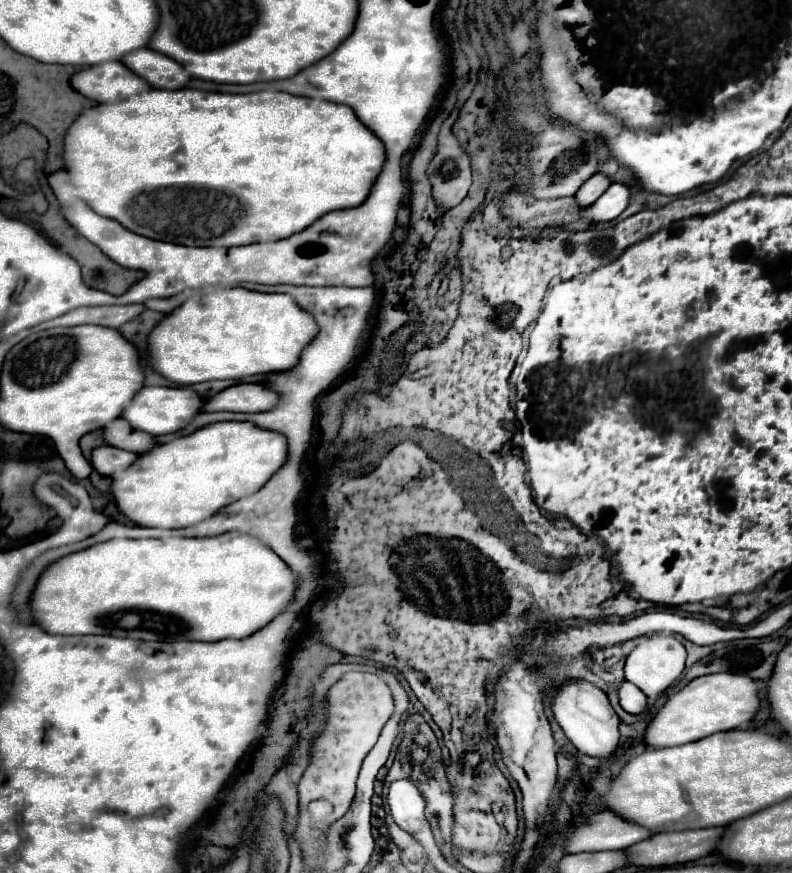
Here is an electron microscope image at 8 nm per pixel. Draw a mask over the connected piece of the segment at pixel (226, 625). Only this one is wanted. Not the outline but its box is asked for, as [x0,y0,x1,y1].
[30,533,296,641]

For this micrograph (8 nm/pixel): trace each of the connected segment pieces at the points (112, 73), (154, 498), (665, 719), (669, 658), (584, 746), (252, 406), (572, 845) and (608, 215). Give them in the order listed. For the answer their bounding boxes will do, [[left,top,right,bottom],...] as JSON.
[[70,61,150,103],[112,423,286,529],[644,673,760,749],[624,633,686,697],[552,679,620,757],[202,383,278,413],[564,811,652,853],[586,183,630,223]]

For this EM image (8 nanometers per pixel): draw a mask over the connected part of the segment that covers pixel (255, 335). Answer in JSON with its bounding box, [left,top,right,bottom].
[148,287,318,385]

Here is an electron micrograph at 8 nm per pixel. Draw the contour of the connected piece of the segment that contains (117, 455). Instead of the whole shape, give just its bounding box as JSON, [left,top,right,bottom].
[90,445,136,477]

